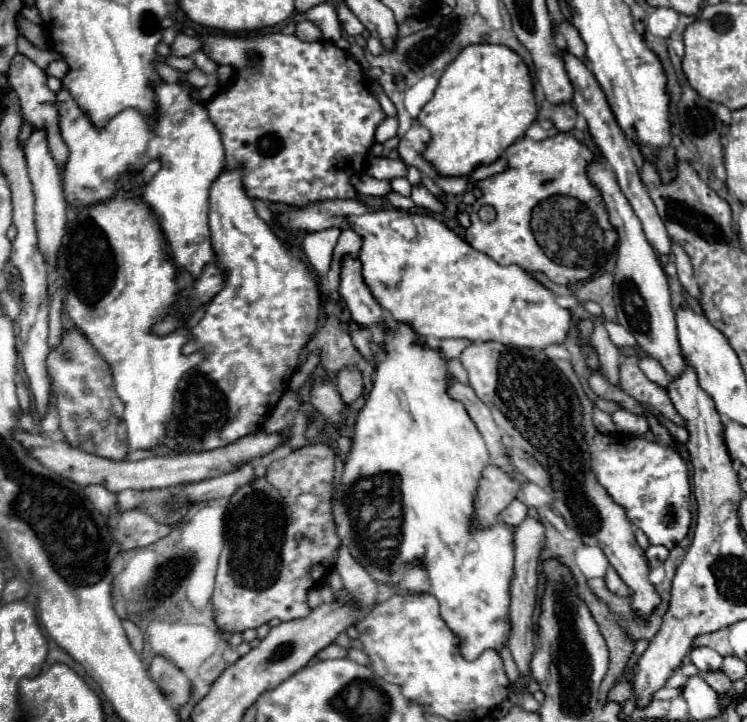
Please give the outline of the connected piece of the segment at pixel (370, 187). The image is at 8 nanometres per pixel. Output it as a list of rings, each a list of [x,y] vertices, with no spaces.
[[[362,174],[362,178],[360,176],[352,176],[350,182],[356,188],[356,192],[364,194],[364,196],[382,196],[382,198],[388,198],[388,194],[392,192],[388,180],[378,180],[378,178],[372,178],[368,174]]]

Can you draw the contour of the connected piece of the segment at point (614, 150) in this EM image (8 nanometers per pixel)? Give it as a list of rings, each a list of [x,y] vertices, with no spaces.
[[[564,54],[564,64],[566,64],[566,70],[568,70],[568,76],[570,76],[570,82],[574,86],[574,108],[588,120],[588,128],[590,128],[590,134],[598,146],[598,150],[602,152],[602,156],[608,160],[608,164],[614,168],[616,172],[616,178],[618,178],[618,184],[620,184],[620,190],[622,194],[626,196],[628,204],[632,206],[634,214],[640,218],[642,222],[642,228],[644,228],[644,234],[648,238],[648,242],[652,244],[652,248],[658,252],[658,254],[670,254],[670,240],[668,240],[668,232],[664,230],[664,222],[660,222],[660,216],[656,214],[656,206],[652,202],[652,198],[648,198],[648,190],[642,186],[640,182],[640,174],[638,174],[638,166],[632,158],[632,152],[630,152],[630,144],[626,142],[624,138],[624,132],[620,130],[610,106],[608,106],[608,100],[600,88],[600,84],[596,82],[594,74],[588,70],[588,66],[578,60],[576,56],[572,54]]]

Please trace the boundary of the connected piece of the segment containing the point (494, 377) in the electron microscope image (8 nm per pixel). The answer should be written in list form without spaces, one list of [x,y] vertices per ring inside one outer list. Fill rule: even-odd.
[[[500,342],[470,344],[462,354],[460,362],[468,372],[468,382],[476,396],[486,402],[492,412],[496,410],[496,382],[498,382],[498,358],[504,352]]]

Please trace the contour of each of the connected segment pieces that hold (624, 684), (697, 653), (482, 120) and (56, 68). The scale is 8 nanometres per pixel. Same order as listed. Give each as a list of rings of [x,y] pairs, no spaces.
[[[632,674],[622,676],[622,678],[618,680],[618,684],[616,684],[616,686],[610,690],[610,694],[608,694],[608,700],[620,702],[620,704],[624,704],[628,698],[632,698]]]
[[[692,648],[688,656],[690,656],[692,664],[702,672],[722,670],[722,656],[712,648]]]
[[[496,44],[466,46],[458,54],[458,58],[442,72],[432,100],[422,108],[416,120],[420,126],[430,130],[430,142],[424,148],[422,158],[436,170],[436,174],[446,178],[468,176],[478,166],[496,162],[504,154],[504,150],[520,136],[524,136],[524,132],[536,120],[536,100],[528,68],[522,62],[522,58],[506,46]]]
[[[58,59],[49,64],[46,73],[49,76],[54,76],[58,79],[61,79],[65,76],[68,70],[69,67],[67,66],[67,64],[62,60]]]

